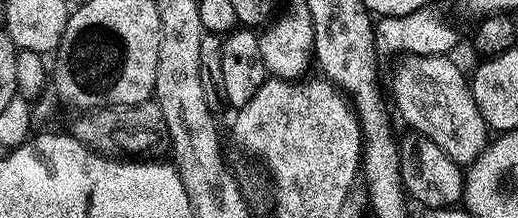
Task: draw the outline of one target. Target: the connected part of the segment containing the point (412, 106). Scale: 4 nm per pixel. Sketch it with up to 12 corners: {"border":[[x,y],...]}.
{"border":[[404,55],[402,120],[455,163],[489,141],[468,77],[448,55]]}

